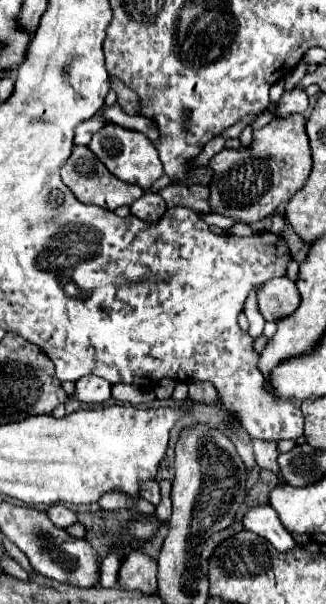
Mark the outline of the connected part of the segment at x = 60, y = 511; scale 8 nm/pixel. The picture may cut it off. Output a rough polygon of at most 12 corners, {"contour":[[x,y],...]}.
{"contour":[[63,504],[49,506],[47,516],[55,526],[77,522],[75,512]]}

